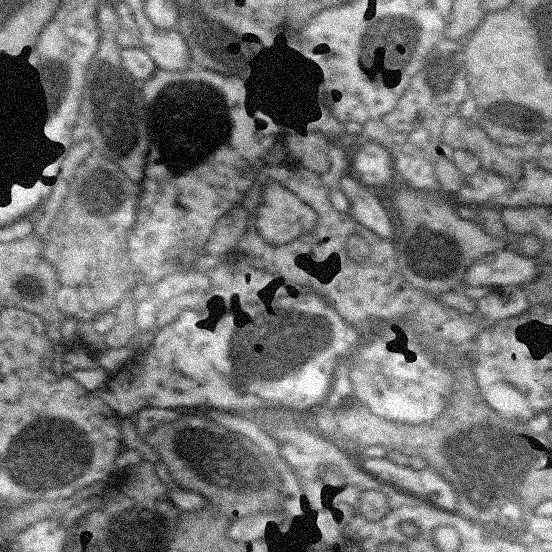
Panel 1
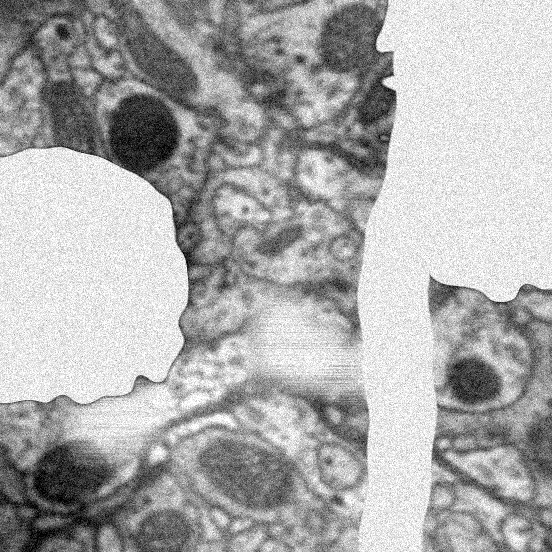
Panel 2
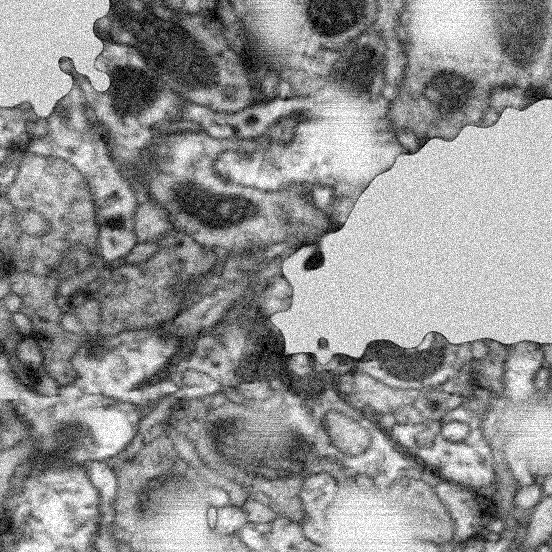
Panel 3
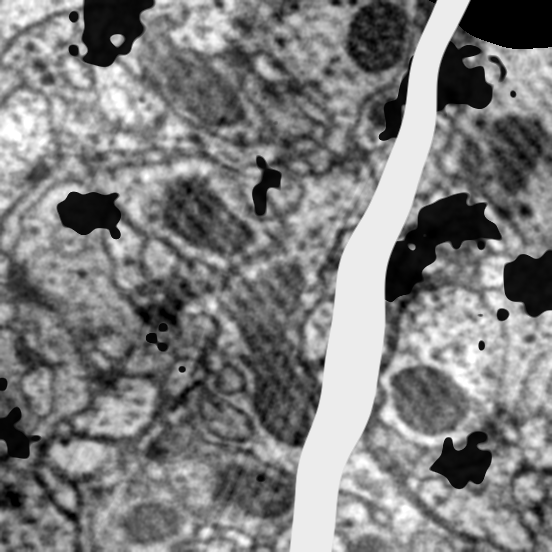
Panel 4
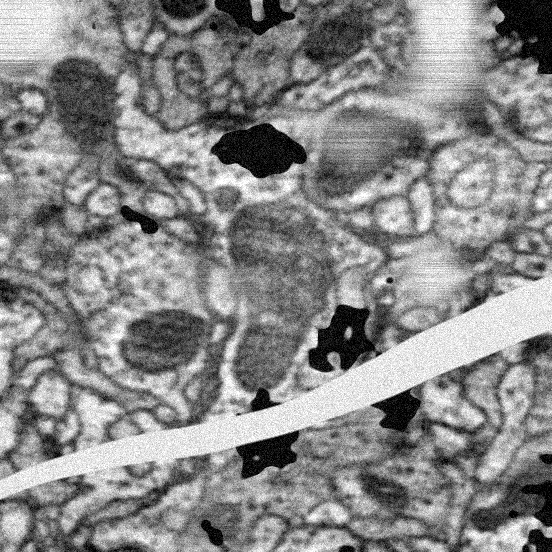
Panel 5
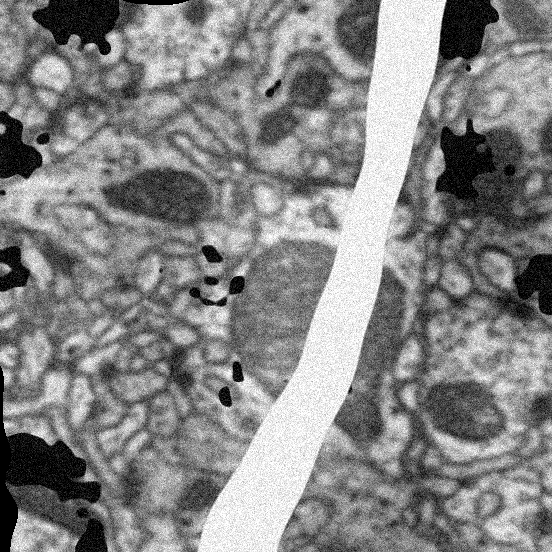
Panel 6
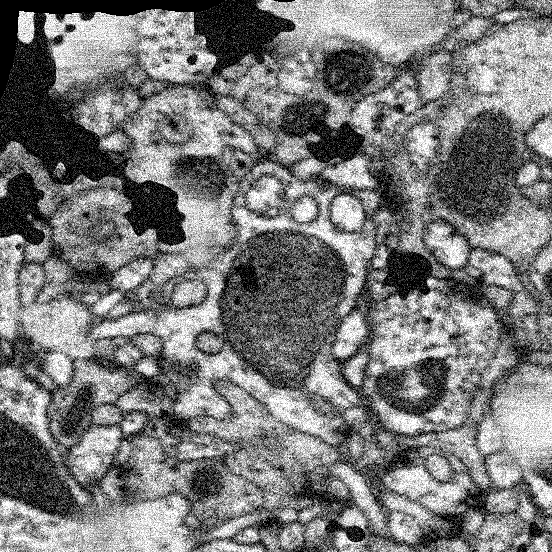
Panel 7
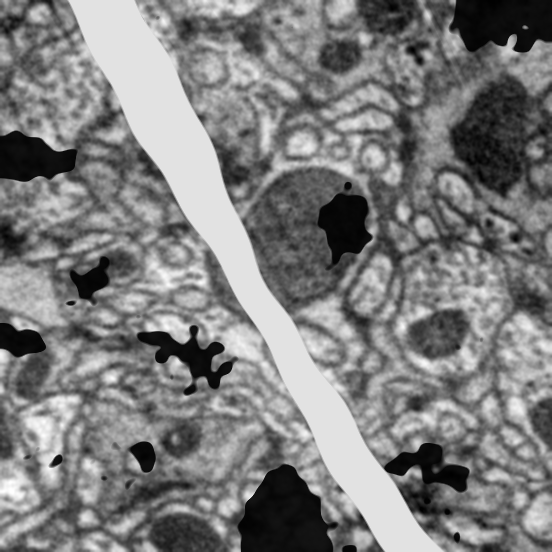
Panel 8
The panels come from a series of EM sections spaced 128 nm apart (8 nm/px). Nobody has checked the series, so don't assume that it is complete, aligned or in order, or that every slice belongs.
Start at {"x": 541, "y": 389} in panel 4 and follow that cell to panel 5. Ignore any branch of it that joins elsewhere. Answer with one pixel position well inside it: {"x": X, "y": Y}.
{"x": 54, "y": 332}

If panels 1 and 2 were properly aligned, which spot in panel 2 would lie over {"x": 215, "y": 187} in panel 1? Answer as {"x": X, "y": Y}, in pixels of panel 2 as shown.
{"x": 177, "y": 200}

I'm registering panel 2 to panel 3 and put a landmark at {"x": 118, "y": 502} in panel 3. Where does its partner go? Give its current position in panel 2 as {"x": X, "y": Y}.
{"x": 125, "y": 536}

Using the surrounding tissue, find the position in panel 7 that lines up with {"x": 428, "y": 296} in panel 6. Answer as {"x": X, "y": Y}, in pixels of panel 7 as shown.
{"x": 372, "y": 275}

